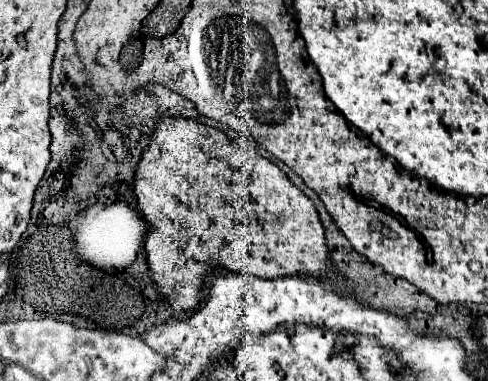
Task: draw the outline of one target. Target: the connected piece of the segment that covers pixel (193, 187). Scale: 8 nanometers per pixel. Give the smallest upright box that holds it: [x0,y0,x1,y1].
[135,118,347,312]

